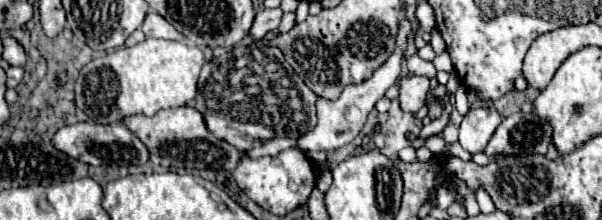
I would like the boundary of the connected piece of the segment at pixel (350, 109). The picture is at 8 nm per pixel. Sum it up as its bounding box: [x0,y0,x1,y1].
[297,18,411,154]

